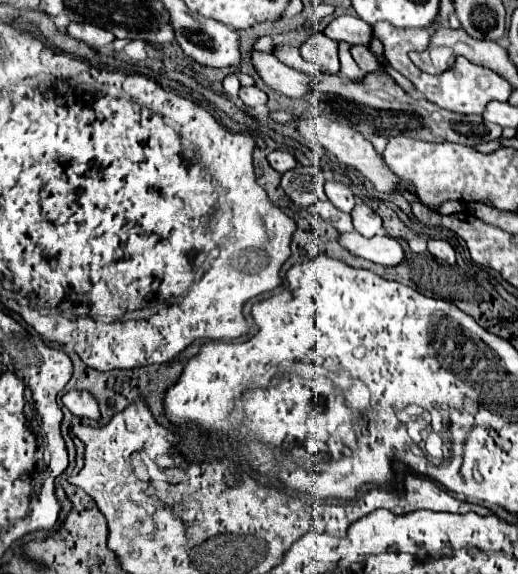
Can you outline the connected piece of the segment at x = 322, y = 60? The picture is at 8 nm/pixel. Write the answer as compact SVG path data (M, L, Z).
M323 31L313 33L301 47L301 57L309 63L321 65L329 73L339 73L339 59L337 59L337 43L329 39Z

